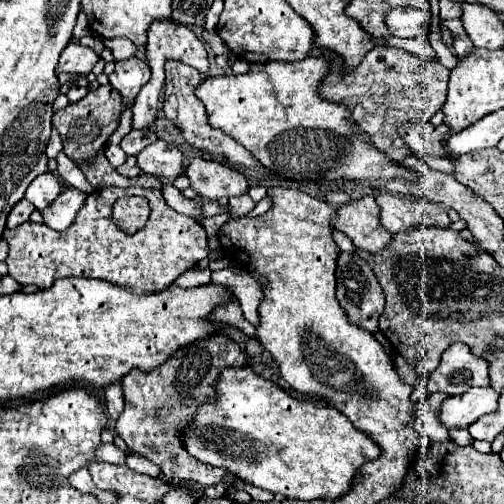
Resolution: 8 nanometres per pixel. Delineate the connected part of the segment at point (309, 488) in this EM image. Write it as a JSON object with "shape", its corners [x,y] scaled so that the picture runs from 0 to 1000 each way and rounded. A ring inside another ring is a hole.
{"shape":[[[494,726],[444,732],[429,764],[429,792],[433,800],[397,808],[381,843],[365,851],[373,899],[571,990],[683,986],[706,935],[758,899],[663,808],[583,792]]]}

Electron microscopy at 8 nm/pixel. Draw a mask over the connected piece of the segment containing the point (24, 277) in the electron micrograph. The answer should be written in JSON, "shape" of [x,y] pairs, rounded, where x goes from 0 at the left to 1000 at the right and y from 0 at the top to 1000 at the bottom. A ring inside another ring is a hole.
{"shape":[[[278,371],[190,375],[187,383],[175,387],[167,415],[159,415],[147,442],[131,458],[107,458],[91,446],[52,438],[28,454],[8,454],[4,474],[16,482],[16,510],[8,518],[16,526],[16,546],[28,550],[40,565],[71,565],[75,573],[95,573],[119,550],[187,550],[187,554],[206,554],[218,562],[262,569],[262,577],[270,581],[302,581],[302,577],[321,577],[333,565],[341,565],[369,534],[385,530],[397,514],[413,506],[405,450],[389,435],[361,427],[345,419],[341,411],[333,411],[315,377]],[[246,389],[286,391],[298,399],[298,411],[302,411],[290,450],[266,466],[242,462],[222,442],[222,407],[230,395]]]}

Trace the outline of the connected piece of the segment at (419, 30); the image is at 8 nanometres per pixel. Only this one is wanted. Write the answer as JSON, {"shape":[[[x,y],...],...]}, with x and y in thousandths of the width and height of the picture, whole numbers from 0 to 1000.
{"shape":[[[790,14],[766,30],[766,50],[782,73],[821,77],[821,73],[849,65],[853,38],[857,38],[853,22],[817,18],[817,14],[806,14],[806,18]]]}

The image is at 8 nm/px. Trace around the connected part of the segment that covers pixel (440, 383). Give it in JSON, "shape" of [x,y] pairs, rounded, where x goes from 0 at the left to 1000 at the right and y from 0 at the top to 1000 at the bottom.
{"shape":[[[897,685],[881,696],[873,724],[853,740],[849,776],[877,776],[889,784],[913,784],[929,768],[968,768],[972,764],[968,716],[937,704],[929,688]]]}

